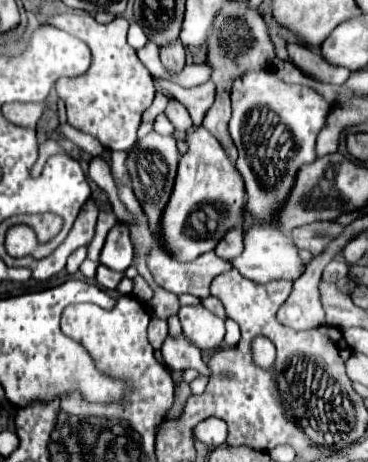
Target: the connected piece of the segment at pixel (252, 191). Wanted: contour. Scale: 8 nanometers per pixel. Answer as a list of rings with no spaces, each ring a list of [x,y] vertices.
[[[270,69],[246,71],[240,75],[232,85],[230,97],[230,135],[238,147],[236,165],[246,185],[246,207],[254,219],[244,237],[244,253],[234,259],[232,265],[254,283],[298,279],[304,273],[304,265],[290,233],[278,227],[278,213],[288,203],[298,169],[318,157],[316,139],[332,107],[312,87],[284,83]]]

